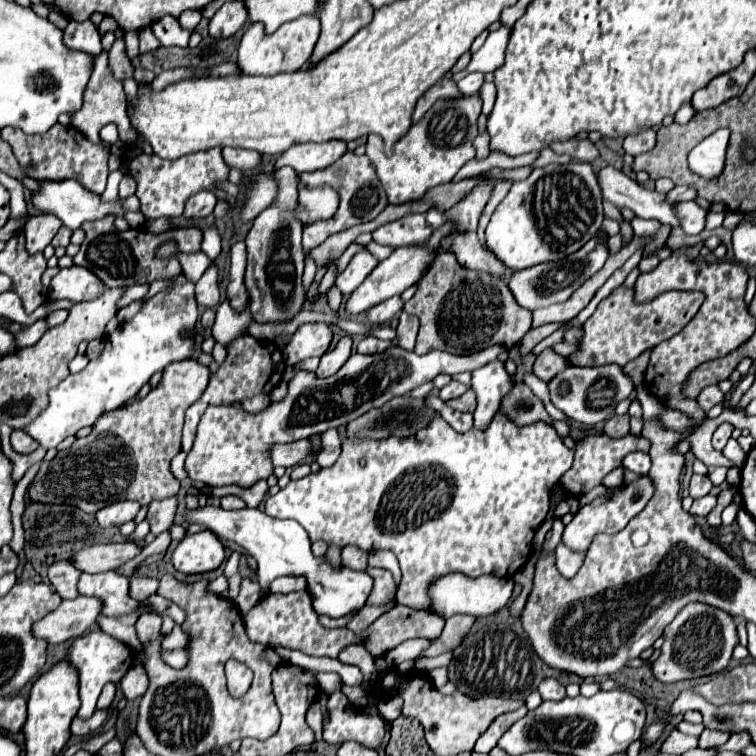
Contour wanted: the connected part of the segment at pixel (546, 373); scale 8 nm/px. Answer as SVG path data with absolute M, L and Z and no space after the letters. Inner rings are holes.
M547 347L547 349L537 357L533 371L535 371L535 375L537 375L541 381L549 383L559 371L563 371L563 369L567 369L567 367L569 367L567 357L559 355L559 353L555 353L551 347Z

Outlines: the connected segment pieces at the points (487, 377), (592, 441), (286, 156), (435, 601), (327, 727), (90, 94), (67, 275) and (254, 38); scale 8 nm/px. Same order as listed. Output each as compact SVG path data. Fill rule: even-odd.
M495 359L473 373L473 391L477 393L477 409L475 409L475 427L485 429L487 423L493 419L499 403L507 391L515 385L513 377L507 373L505 363Z
M587 435L579 441L575 441L575 461L571 465L571 469L563 475L563 479L559 479L559 485L565 491L579 491L579 493L587 493L593 487L601 485L605 475L611 473L615 467L619 467L623 463L623 457L631 451L648 452L650 442L643 437L635 437L635 435L627 435L621 439L611 439L607 435Z
M327 141L327 143L303 143L287 149L275 163L275 167L295 167L297 173L317 171L333 165L339 157L347 153L345 141Z
M451 573L451 575L443 575L443 577L435 579L435 583L431 583L431 587L427 587L427 597L431 599L431 611L443 619L449 619L457 613L465 613L465 615L473 615L473 617L487 617L507 605L511 591L513 591L511 577L499 579L499 577L483 575L483 577L471 579L469 575L463 575L463 573Z
M343 693L329 695L329 723L323 725L323 739L327 743L345 743L357 741L371 749L377 749L385 737L385 727L379 719L347 711L347 697Z
M103 49L97 57L95 57L95 69L93 69L93 75L91 75L91 81L89 81L89 87L87 87L87 93L85 93L85 103L83 107L73 115L73 125L83 131L83 135L91 141L91 143L99 143L103 147L107 147L107 151L111 153L111 145L105 143L101 137L99 137L99 131L103 125L107 123L114 123L118 128L119 139L125 145L129 145L137 140L137 134L131 126L130 119L127 113L127 99L125 99L125 91L123 91L123 85L121 81L113 79L111 77L111 71L107 67L107 51Z
M73 265L69 269L61 269L49 289L51 299L69 299L69 301L89 301L99 297L105 291L103 283L85 267Z
M315 15L299 17L293 21L283 23L275 33L267 35L263 31L263 23L253 23L241 43L239 43L239 67L245 75L279 75L279 73L293 73L305 67L311 57L311 51L319 39L321 21Z

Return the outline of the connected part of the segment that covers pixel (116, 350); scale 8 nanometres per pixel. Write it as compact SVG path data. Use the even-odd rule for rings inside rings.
M177 275L173 277L175 287L169 293L157 293L155 297L151 297L145 307L129 321L119 325L107 339L105 339L105 349L101 353L99 359L91 361L83 371L69 375L67 379L63 379L55 389L49 391L49 407L43 411L43 415L39 415L35 419L35 423L27 425L25 431L37 439L45 449L53 449L57 447L65 437L75 435L81 427L93 425L103 413L113 411L121 405L125 405L129 399L133 399L139 389L159 371L163 371L167 365L175 363L175 361L185 361L191 359L193 353L197 351L197 343L195 343L195 323L199 319L197 313L197 303L195 303L195 295L193 289L195 285L191 281L185 279L185 275Z

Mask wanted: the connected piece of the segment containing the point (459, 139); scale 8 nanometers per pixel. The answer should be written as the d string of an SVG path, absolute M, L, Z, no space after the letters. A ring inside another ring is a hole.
M479 93L455 101L437 101L419 123L415 123L407 135L403 135L395 145L393 153L385 155L383 151L383 139L379 135L369 135L367 139L367 157L371 159L371 165L375 167L377 179L387 191L389 203L407 203L421 199L427 189L449 183L453 175L475 157L473 139L477 133L477 117L481 113L481 99ZM459 119L467 121L465 135L453 135L455 121Z

